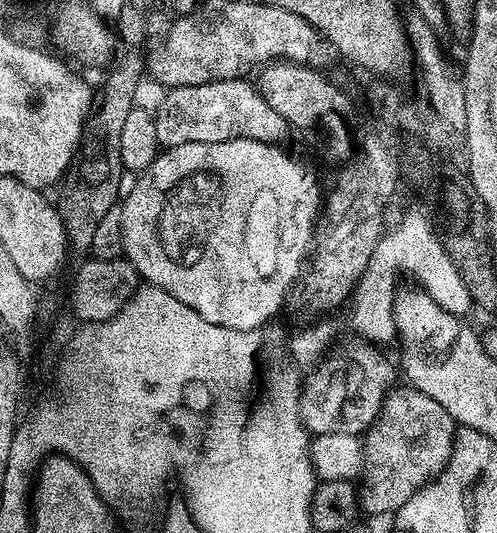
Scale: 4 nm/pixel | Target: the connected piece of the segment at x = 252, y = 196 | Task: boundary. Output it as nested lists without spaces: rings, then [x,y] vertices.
[[[235,138],[234,140],[222,140],[218,144],[178,144],[177,146],[169,146],[163,152],[157,154],[156,159],[149,164],[139,175],[140,178],[132,186],[132,191],[123,195],[122,201],[119,203],[121,208],[121,244],[123,246],[123,257],[127,258],[128,263],[136,269],[137,275],[147,285],[157,286],[166,292],[170,292],[170,296],[174,296],[174,300],[182,300],[182,304],[186,304],[186,308],[194,308],[194,312],[198,312],[198,316],[202,316],[202,320],[210,320],[210,324],[218,324],[222,328],[238,328],[239,330],[249,330],[250,328],[258,328],[259,326],[267,326],[273,321],[272,318],[284,306],[284,301],[288,298],[288,293],[293,293],[294,287],[297,285],[298,279],[301,277],[302,271],[306,266],[306,259],[309,257],[310,251],[314,245],[314,235],[318,230],[318,219],[322,214],[322,190],[320,194],[320,182],[316,179],[316,174],[304,162],[299,162],[292,154],[284,151],[285,147],[280,144],[270,142],[259,142],[258,140],[250,140],[249,138]]]

